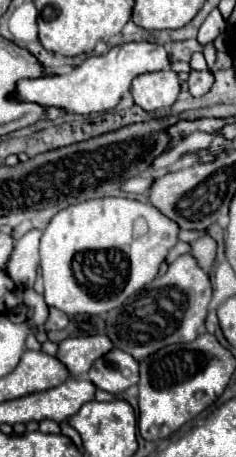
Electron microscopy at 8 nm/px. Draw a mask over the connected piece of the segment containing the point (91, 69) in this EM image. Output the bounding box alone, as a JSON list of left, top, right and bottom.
[16,43,170,113]

